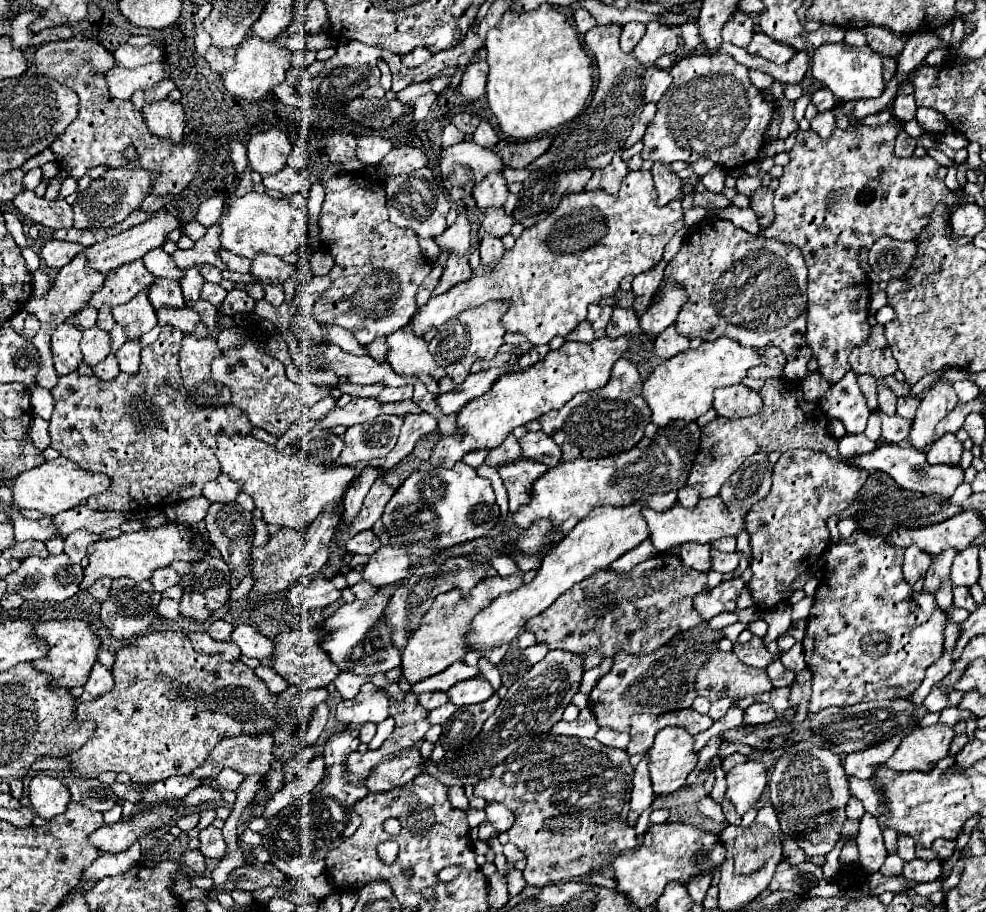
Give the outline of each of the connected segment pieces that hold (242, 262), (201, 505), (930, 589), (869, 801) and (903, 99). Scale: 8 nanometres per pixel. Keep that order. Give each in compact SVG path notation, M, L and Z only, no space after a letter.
M220 247L218 255L220 255L220 259L226 263L228 269L238 271L238 273L248 273L248 269L250 269L250 261L248 261L248 259L238 257L238 255L232 255L232 253L230 253L228 249L224 249L224 247Z
M200 496L190 499L190 501L180 501L172 507L166 507L164 513L168 519L180 519L184 523L198 525L204 519L208 507L210 507L210 501L206 497Z
M948 549L948 551L934 557L934 561L932 561L932 565L924 577L924 593L934 595L942 583L950 581L950 565L952 565L954 555L956 555L956 551Z
M850 779L850 791L852 795L856 795L862 803L864 803L864 809L872 815L882 815L886 809L880 807L880 795L876 793L876 787L870 783L870 781L860 781L860 779Z
M904 85L900 87L894 103L892 103L892 113L900 119L900 121L912 121L916 117L916 105L914 105L914 89L912 85Z

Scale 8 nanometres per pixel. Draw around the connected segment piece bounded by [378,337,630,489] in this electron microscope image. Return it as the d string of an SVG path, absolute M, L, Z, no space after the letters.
M602 337L594 339L592 343L566 341L558 351L548 351L548 355L540 359L536 365L502 375L502 379L496 381L482 397L468 401L458 411L456 433L452 435L438 433L440 443L432 447L430 459L420 461L416 457L408 457L394 469L380 471L378 479L384 479L390 487L398 489L412 471L430 471L432 467L440 465L454 467L454 463L460 461L470 451L498 447L512 433L514 427L526 425L528 421L534 421L552 409L564 407L580 391L592 391L604 387L604 383L608 383L610 379L612 365L628 349L628 341L630 337L616 337L616 339Z

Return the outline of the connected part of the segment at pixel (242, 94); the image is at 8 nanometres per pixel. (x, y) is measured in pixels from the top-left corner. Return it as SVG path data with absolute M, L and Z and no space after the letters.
M294 19L286 31L274 41L274 43L266 43L258 37L254 37L250 31L244 39L244 43L238 47L238 53L236 53L236 65L224 73L224 87L228 89L228 93L232 97L238 97L238 99L248 99L248 101L260 101L264 99L266 95L272 93L272 89L276 85L280 85L284 81L284 73L286 69L290 67L290 53L288 51L282 51L284 47L284 41L290 33L298 33L298 31L304 31L304 25L302 25L302 19Z

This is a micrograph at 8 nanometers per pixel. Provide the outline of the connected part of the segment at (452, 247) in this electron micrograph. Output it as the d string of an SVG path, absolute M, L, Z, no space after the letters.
M458 209L456 221L436 239L440 249L448 255L464 256L469 252L470 243L470 222L467 218L466 209Z

